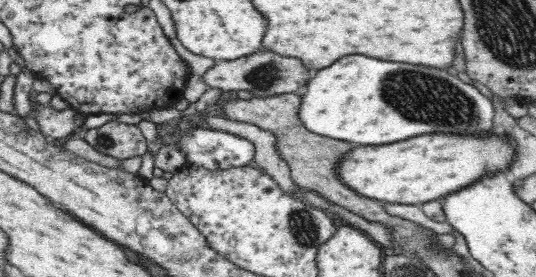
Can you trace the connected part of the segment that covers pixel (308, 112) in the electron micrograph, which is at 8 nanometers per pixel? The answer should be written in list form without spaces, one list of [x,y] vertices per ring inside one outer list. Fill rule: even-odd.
[[[348,55],[335,61],[330,67],[317,70],[316,75],[298,91],[300,105],[298,118],[304,127],[315,134],[340,139],[349,144],[384,145],[404,141],[416,135],[426,135],[436,129],[442,129],[450,135],[482,135],[494,133],[495,101],[482,94],[470,83],[450,75],[444,69],[424,67],[424,65],[406,65],[394,61],[380,61],[362,55]]]

